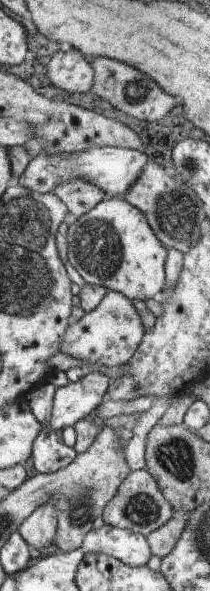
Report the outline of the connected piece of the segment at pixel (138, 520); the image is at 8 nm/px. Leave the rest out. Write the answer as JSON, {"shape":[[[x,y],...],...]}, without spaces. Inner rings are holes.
{"shape":[[[144,468],[131,470],[131,473],[127,475],[127,478],[119,487],[118,493],[103,511],[102,519],[110,527],[126,529],[126,531],[133,531],[147,536],[162,527],[164,523],[170,521],[174,512],[172,504],[168,503],[163,491],[160,491],[159,484],[156,483],[154,476]]]}

